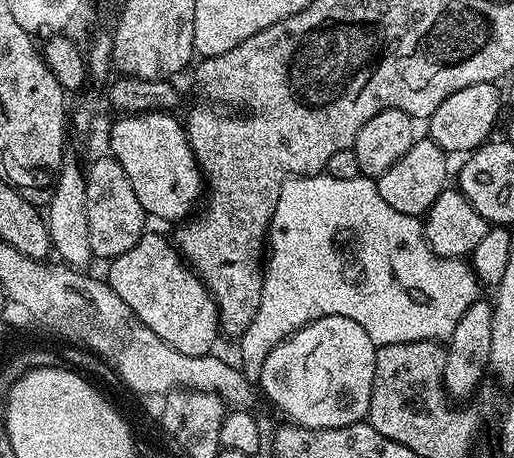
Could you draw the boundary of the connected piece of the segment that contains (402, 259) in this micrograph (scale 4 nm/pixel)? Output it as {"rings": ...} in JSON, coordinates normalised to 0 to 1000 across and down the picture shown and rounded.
{"rings":[[[615,382],[611,386],[564,386],[547,408],[547,426],[539,434],[539,452],[531,461],[527,500],[519,507],[519,535],[523,550],[516,561],[516,585],[512,590],[512,633],[508,635],[508,670],[500,670],[500,688],[492,688],[492,705],[463,738],[465,771],[473,777],[469,803],[482,825],[502,825],[508,801],[531,758],[547,749],[556,736],[566,734],[576,718],[589,710],[599,710],[603,701],[615,701],[626,692],[646,692],[663,688],[687,697],[710,721],[710,731],[732,758],[739,753],[763,753],[765,749],[804,749],[805,745],[850,745],[868,747],[875,736],[881,714],[905,688],[905,679],[924,657],[934,655],[936,624],[932,607],[924,603],[924,590],[916,585],[907,568],[891,561],[852,561],[831,535],[831,524],[823,511],[823,485],[815,474],[798,474],[780,461],[765,461],[749,434],[741,434],[737,406],[720,386],[704,382],[687,391],[648,391],[634,382]]]}

